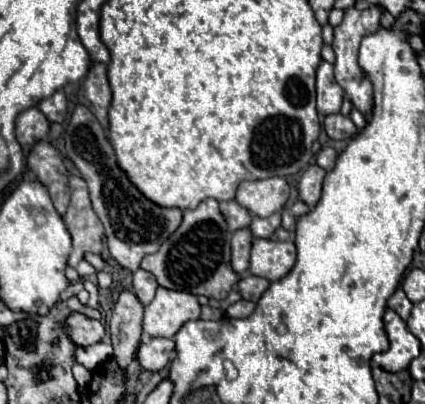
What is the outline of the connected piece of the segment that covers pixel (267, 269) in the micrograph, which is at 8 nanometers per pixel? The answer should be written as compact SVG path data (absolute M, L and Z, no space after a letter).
M254 240L252 258L250 258L250 272L254 276L262 276L270 282L280 280L290 272L296 262L296 246L294 242L280 242L280 240Z

